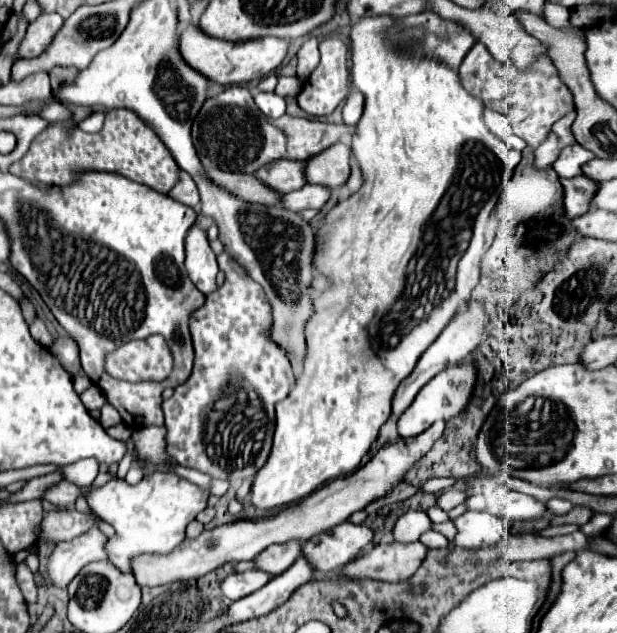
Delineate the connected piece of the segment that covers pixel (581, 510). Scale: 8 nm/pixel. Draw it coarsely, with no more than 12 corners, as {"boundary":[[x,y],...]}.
{"boundary":[[575,505],[567,515],[553,517],[551,525],[585,525],[595,511]]}

